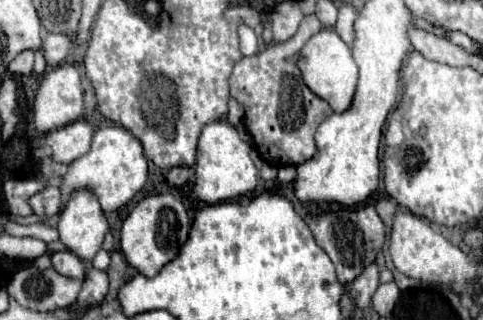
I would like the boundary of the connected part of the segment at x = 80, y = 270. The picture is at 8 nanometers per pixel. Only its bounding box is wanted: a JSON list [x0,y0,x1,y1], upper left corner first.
[51,251,85,277]

